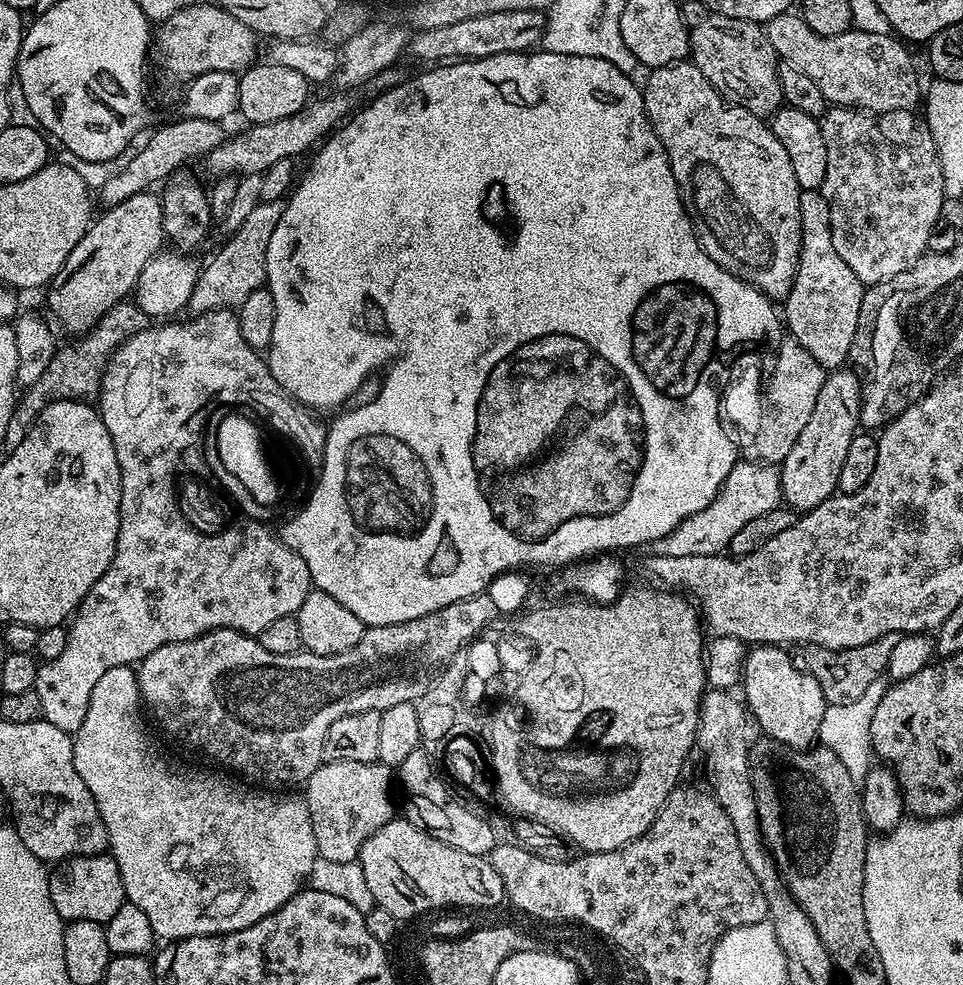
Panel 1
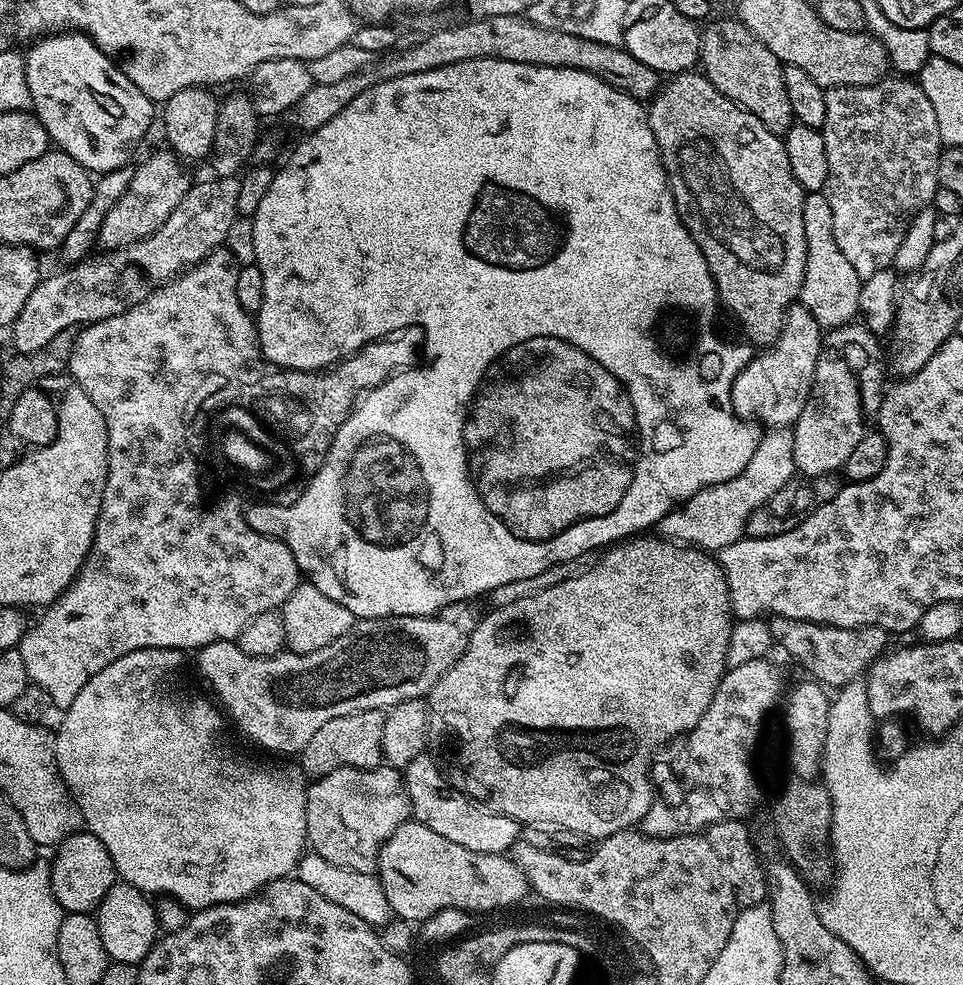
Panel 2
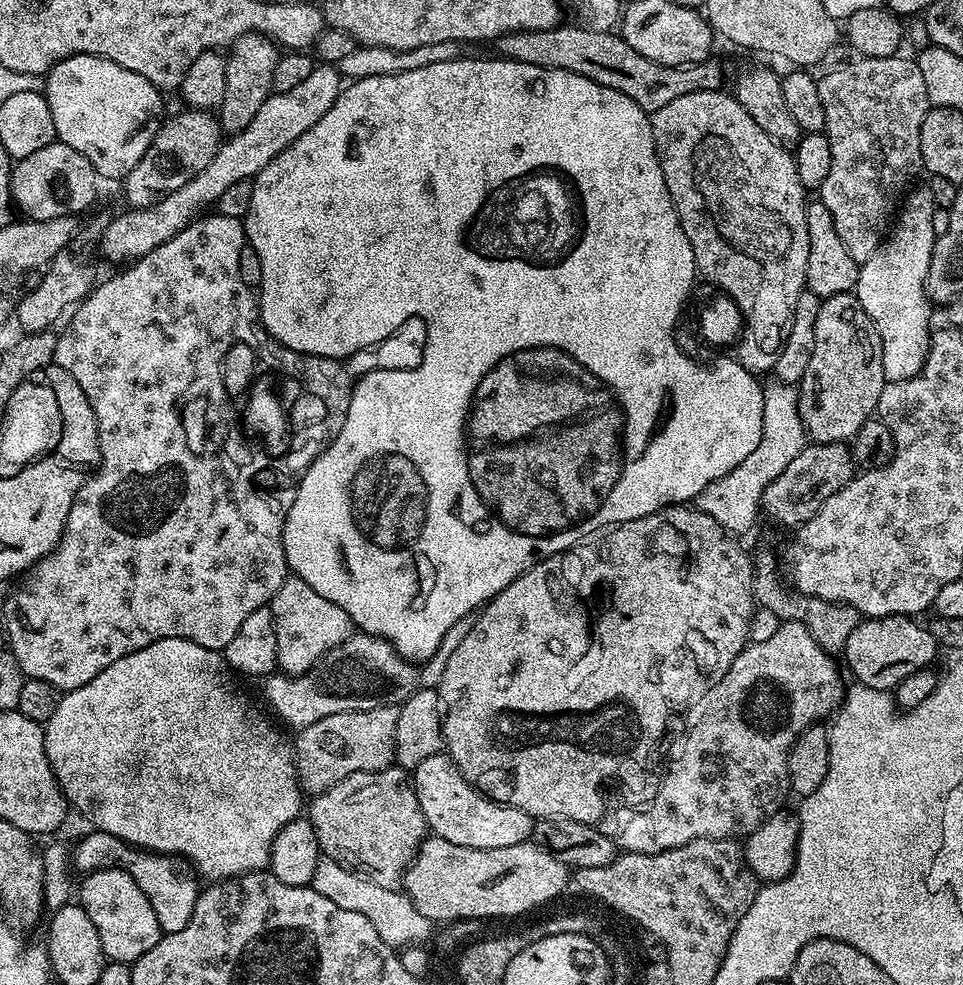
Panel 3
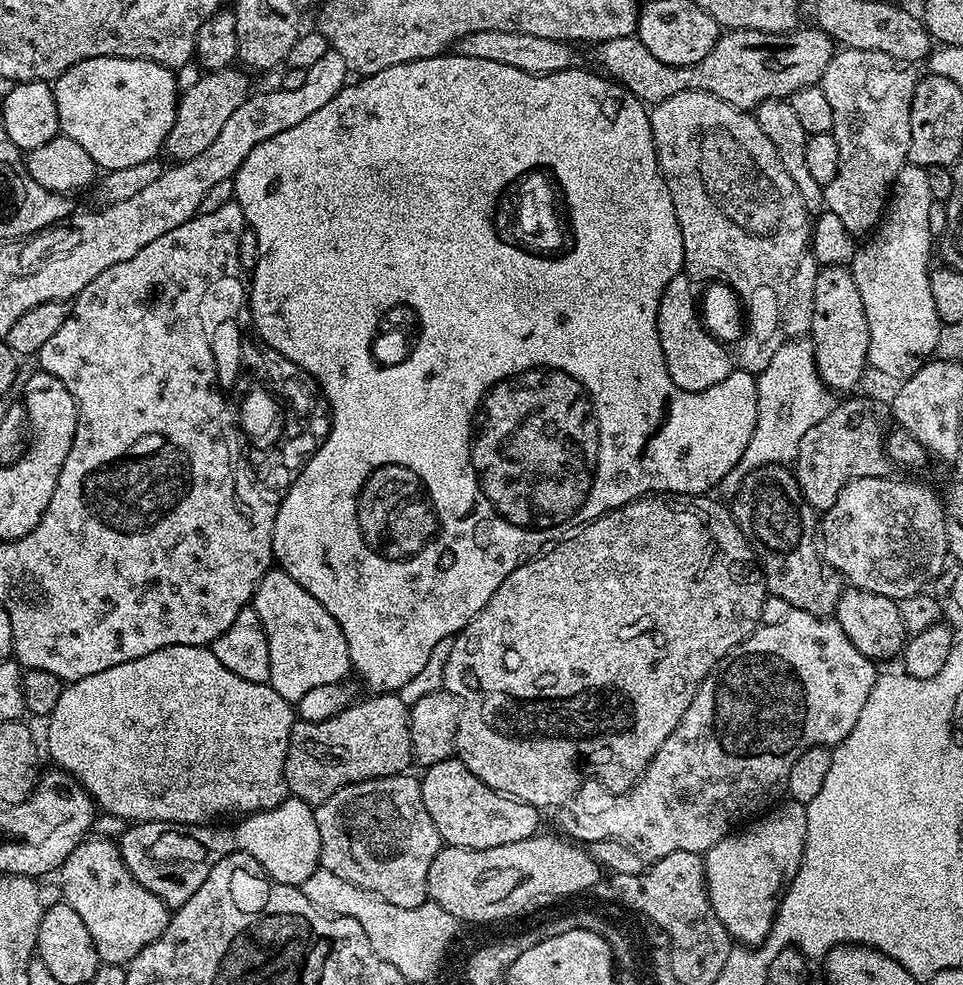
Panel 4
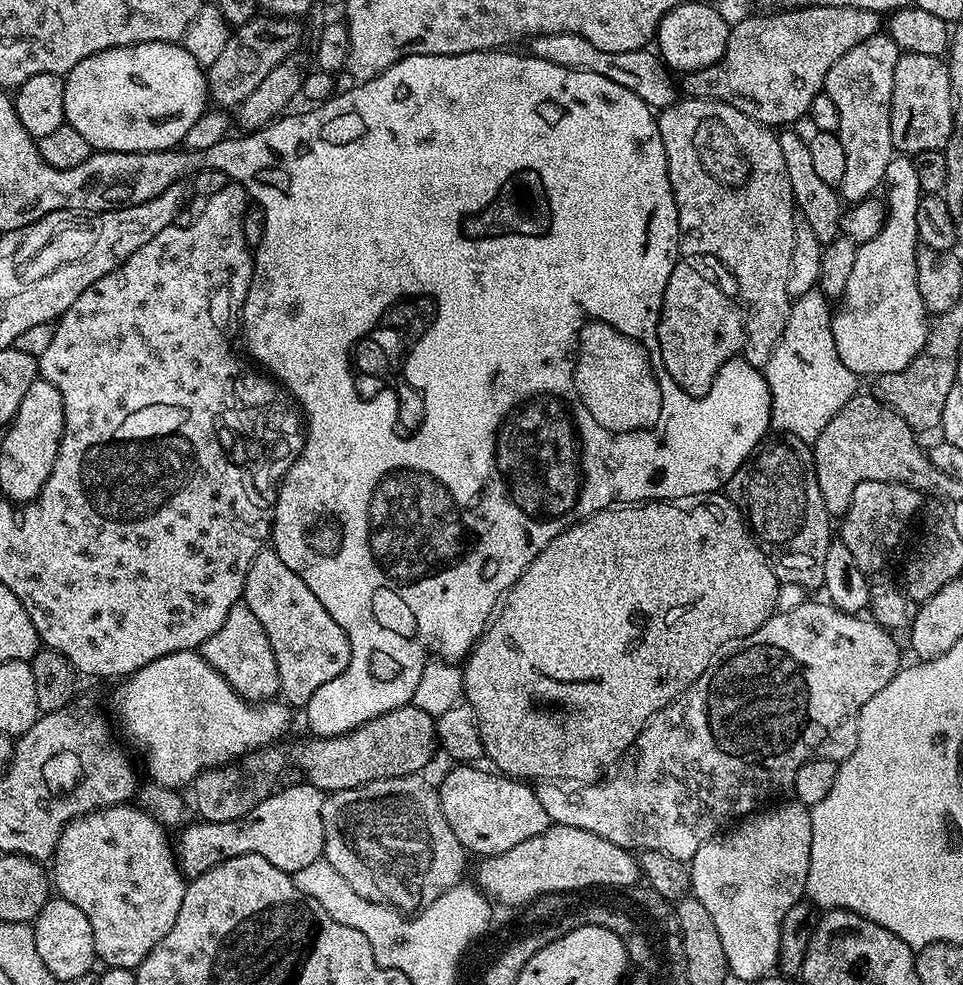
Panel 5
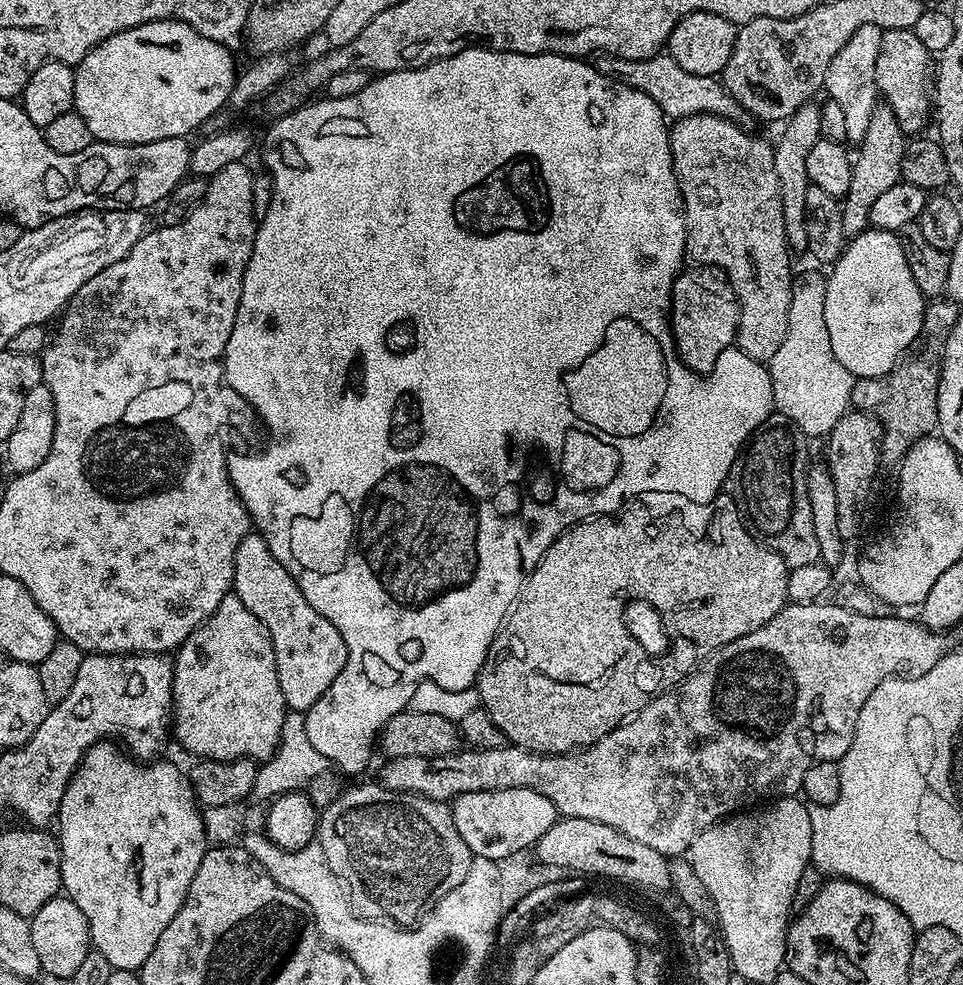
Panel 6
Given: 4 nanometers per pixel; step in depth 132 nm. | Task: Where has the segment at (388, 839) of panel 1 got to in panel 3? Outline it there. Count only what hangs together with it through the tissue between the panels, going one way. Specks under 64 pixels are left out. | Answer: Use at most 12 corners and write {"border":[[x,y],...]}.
{"border":[[429,835],[402,891],[433,922],[482,920],[570,868],[535,842],[486,850]]}

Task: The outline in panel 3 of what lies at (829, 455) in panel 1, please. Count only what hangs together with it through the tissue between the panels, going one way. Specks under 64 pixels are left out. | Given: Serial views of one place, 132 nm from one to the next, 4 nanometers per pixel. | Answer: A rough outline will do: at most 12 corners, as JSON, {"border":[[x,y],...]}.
{"border":[[852,292],[823,297],[798,385],[813,444],[851,441],[885,383]]}

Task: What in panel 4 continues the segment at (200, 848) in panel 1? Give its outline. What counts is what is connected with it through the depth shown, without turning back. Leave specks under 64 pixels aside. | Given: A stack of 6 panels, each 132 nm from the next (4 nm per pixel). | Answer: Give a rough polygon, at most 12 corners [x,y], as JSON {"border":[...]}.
{"border":[[211,647],[71,681],[48,756],[127,822],[289,795],[293,705]]}

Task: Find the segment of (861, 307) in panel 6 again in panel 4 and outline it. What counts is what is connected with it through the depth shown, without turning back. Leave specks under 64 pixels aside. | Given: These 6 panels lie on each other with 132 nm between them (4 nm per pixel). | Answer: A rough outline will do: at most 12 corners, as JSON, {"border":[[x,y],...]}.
{"border":[[911,162],[851,262],[868,362],[903,382],[936,351],[928,170]]}

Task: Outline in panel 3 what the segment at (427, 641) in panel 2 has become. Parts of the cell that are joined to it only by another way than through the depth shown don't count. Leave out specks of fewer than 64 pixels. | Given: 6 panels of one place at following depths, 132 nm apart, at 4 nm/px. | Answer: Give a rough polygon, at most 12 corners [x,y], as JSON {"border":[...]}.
{"border":[[356,630],[301,676],[273,674],[267,707],[292,730],[403,704],[418,668]]}

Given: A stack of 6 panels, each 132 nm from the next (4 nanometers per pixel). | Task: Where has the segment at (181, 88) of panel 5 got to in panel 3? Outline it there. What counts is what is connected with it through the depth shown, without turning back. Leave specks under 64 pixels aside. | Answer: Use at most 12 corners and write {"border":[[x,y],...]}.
{"border":[[101,56],[46,73],[56,139],[119,181],[162,123],[162,92]]}

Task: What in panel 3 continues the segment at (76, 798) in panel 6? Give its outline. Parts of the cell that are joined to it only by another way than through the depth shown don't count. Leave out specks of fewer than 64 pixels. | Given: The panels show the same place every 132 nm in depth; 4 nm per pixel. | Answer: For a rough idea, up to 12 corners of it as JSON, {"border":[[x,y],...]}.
{"border":[[115,866],[89,872],[78,903],[105,957],[135,964],[162,935],[150,898]]}

